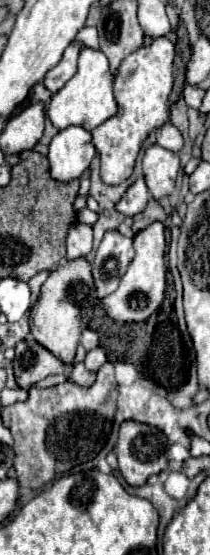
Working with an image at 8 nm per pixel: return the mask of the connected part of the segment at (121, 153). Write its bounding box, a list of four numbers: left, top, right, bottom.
[92,37,174,185]

